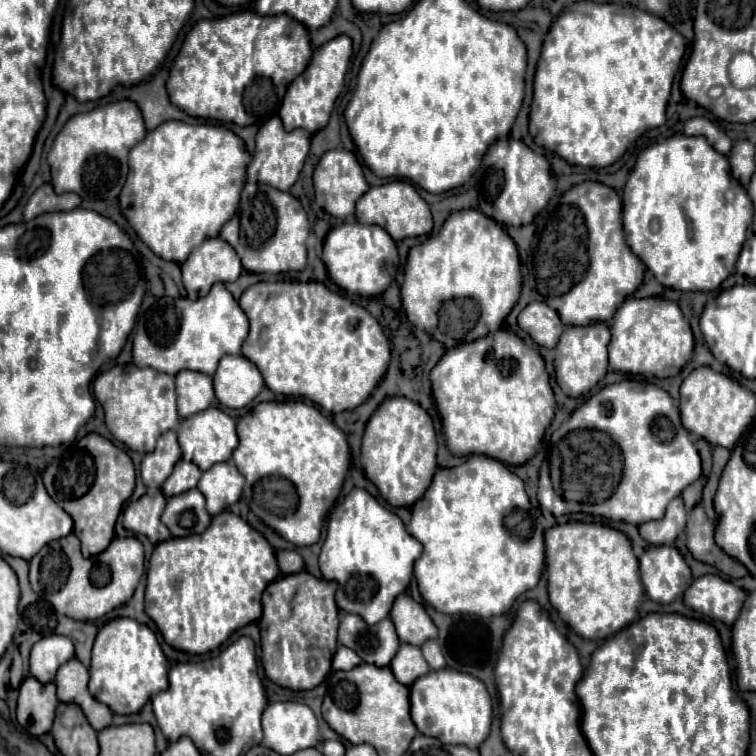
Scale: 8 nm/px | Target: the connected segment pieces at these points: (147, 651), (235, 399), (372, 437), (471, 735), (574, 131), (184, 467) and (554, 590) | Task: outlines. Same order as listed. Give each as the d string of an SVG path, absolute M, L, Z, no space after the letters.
M118 617L108 621L96 637L90 665L88 689L92 697L108 705L112 713L130 715L138 713L144 703L168 687L168 659L164 657L160 643L152 629L130 619Z
M224 355L214 373L214 391L220 405L228 409L246 407L264 387L256 365L244 355Z
M390 397L376 409L366 425L360 463L364 475L378 487L388 505L412 507L432 483L438 467L437 450L437 436L430 415L406 397Z
M456 669L430 671L424 677L416 679L416 683L410 687L410 705L412 721L418 731L422 735L444 741L444 745L468 745L470 749L478 749L490 733L490 695L486 691L486 685L474 675Z
M578 1L552 23L534 77L530 135L540 147L560 155L570 165L608 167L624 155L644 131L666 123L666 103L674 75L686 51L684 37L664 19L632 5Z
M180 459L172 471L172 475L164 481L162 491L166 497L174 497L176 493L184 493L188 489L194 489L202 477L202 471L184 459Z
M564 523L546 531L546 573L550 603L558 611L560 619L566 621L580 637L590 641L602 641L632 625L638 617L638 607L644 595L640 585L638 559L632 551L628 537L612 527L594 523Z

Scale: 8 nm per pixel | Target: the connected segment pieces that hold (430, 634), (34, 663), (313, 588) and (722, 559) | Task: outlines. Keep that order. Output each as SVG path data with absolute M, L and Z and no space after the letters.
M402 593L394 601L390 619L396 625L396 633L402 643L420 647L424 641L438 637L438 629L428 617L428 613L424 611L424 607L406 593Z
M52 635L36 641L30 649L30 675L40 683L52 683L60 665L74 657L74 643L64 635Z
M306 571L294 573L294 575L282 575L278 577L262 597L262 619L258 621L258 627L262 631L262 665L266 677L286 689L292 691L308 691L318 687L324 677L330 671L332 653L336 653L336 633L338 633L338 607L334 601L336 583L334 581L320 581L312 577Z
M696 505L692 513L688 515L688 525L686 525L686 545L692 553L694 559L714 565L718 571L732 579L740 579L748 575L744 565L740 565L736 559L726 555L714 541L714 523L706 517L702 505Z

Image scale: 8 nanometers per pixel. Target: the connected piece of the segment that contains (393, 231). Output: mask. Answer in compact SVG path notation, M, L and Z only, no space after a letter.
M392 181L380 187L370 187L368 193L364 193L364 197L360 197L360 201L356 203L356 219L364 225L384 227L394 241L402 241L406 237L430 235L434 227L428 203L406 181Z

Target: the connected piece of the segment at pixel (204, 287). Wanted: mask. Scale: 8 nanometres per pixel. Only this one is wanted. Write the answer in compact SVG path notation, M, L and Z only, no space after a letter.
M220 237L204 241L182 263L182 283L190 299L204 297L214 283L236 281L242 273L242 263L236 251Z

